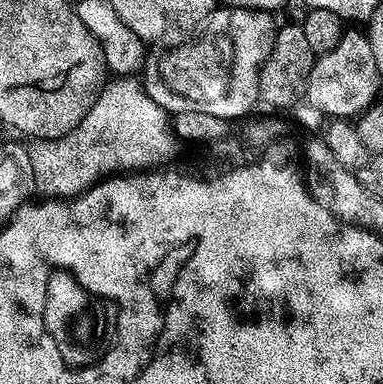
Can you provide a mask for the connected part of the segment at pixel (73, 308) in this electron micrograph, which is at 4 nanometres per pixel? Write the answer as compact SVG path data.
M59 268L48 276L43 323L67 366L82 368L98 362L113 341L116 317L112 303L89 293L74 274Z

